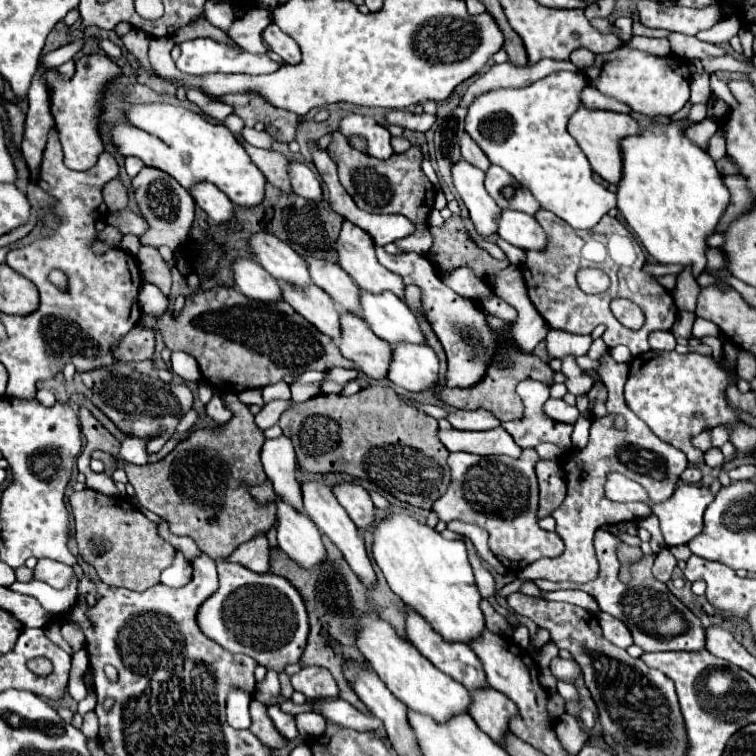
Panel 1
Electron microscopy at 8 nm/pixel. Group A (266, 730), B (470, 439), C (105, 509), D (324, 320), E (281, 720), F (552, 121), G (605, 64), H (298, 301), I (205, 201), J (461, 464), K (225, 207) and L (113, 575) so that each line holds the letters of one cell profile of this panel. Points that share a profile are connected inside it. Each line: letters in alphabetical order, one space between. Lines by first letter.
A
B
C L
D H
E
F
G
I K
J

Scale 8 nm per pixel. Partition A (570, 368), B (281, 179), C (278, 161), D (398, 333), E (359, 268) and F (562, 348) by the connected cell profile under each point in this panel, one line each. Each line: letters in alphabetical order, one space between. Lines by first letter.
A
B C
D
E
F

